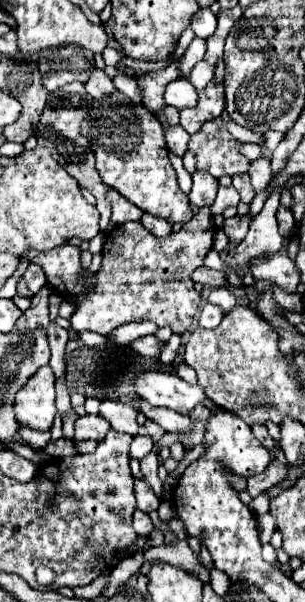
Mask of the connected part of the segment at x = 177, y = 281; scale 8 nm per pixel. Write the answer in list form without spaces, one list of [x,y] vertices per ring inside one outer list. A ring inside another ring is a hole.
[[[202,207],[184,227],[168,237],[154,237],[142,223],[124,223],[108,233],[110,245],[104,245],[102,267],[90,277],[82,267],[78,247],[60,245],[50,251],[26,251],[20,259],[40,263],[52,287],[80,289],[76,295],[66,295],[74,305],[70,327],[76,333],[94,331],[108,335],[112,329],[130,321],[154,321],[158,327],[170,327],[174,333],[184,333],[200,305],[200,293],[190,281],[190,273],[204,263],[206,253],[212,249],[214,223],[208,207]]]

